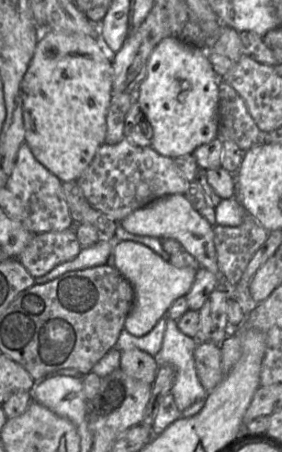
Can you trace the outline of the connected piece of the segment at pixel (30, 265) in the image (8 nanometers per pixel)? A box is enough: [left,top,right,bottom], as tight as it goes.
[19,226,81,278]

